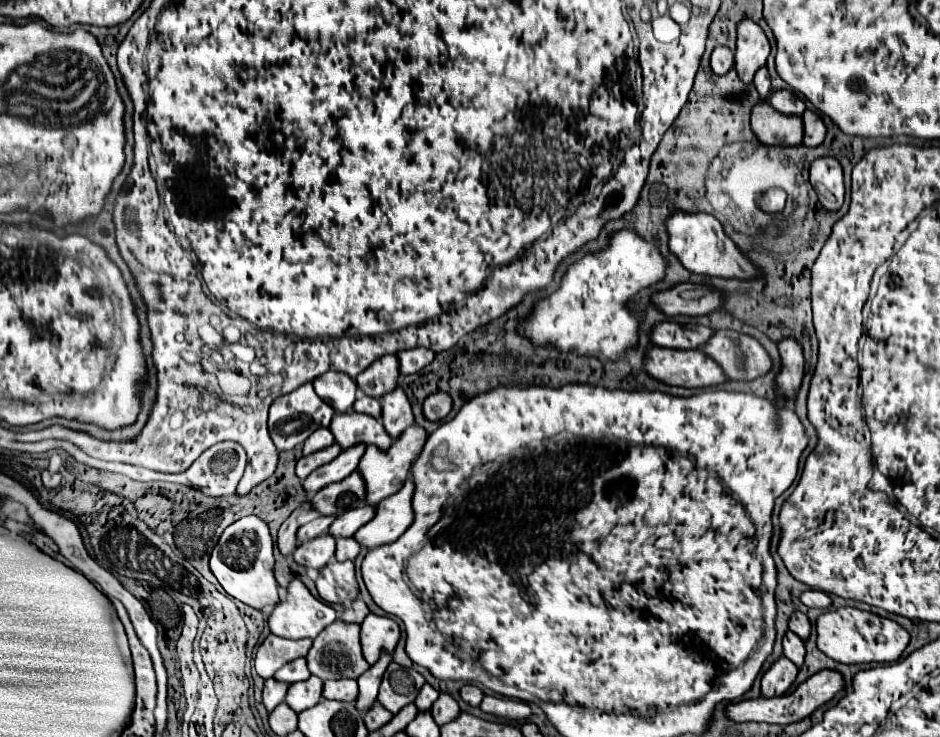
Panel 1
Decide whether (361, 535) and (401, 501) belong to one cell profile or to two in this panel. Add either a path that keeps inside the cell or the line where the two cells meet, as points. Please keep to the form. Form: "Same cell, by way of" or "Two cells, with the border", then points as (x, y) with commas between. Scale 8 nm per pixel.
Same cell, by way of (394, 516)

